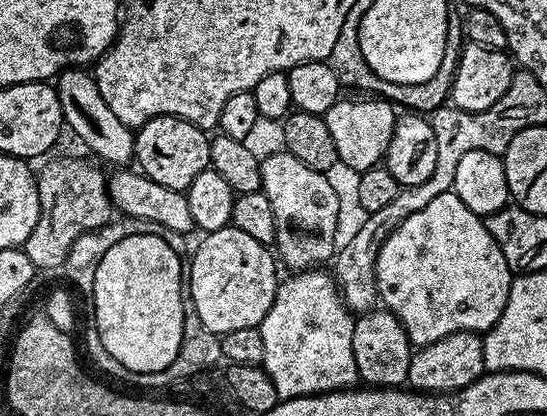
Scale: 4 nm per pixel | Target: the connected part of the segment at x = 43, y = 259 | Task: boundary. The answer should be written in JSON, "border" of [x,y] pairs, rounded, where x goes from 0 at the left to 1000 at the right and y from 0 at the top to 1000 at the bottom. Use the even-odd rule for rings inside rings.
{"border":[[[104,380],[97,387],[91,382],[69,411],[71,519],[60,558],[42,589],[48,613],[69,651],[110,647],[141,572],[186,550],[205,526],[197,435],[181,409],[185,404],[174,399],[148,380]]]}

